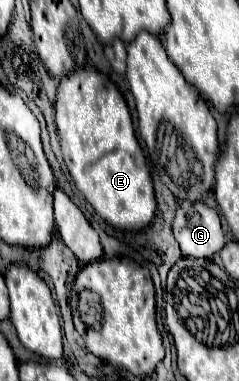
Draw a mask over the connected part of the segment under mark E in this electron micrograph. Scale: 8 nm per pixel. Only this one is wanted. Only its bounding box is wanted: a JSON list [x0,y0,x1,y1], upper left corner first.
[55,68,155,228]

